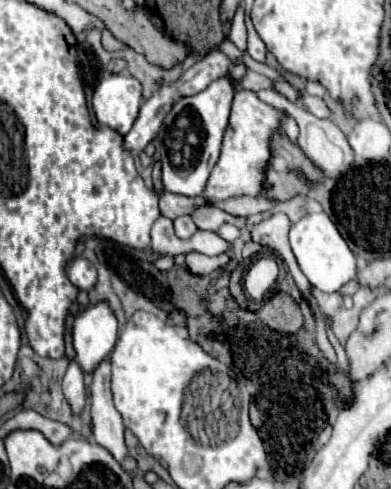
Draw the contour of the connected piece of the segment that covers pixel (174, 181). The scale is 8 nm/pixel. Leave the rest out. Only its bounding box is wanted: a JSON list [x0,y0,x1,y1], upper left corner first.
[157,77,233,197]

